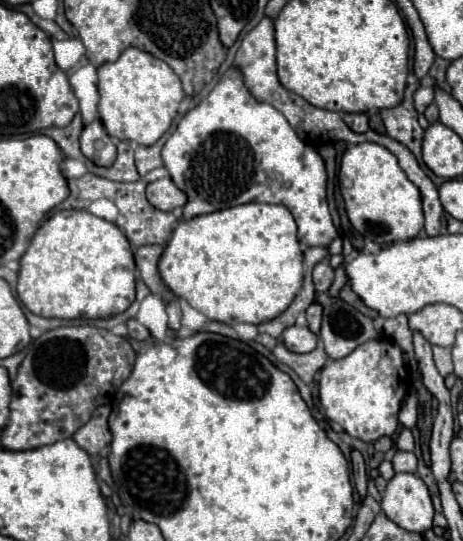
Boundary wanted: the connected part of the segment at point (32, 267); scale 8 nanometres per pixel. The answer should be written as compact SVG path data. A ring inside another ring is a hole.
M59 210L47 218L35 232L29 250L21 258L17 294L23 306L43 318L109 318L125 312L135 300L135 262L131 244L121 230L87 210Z

